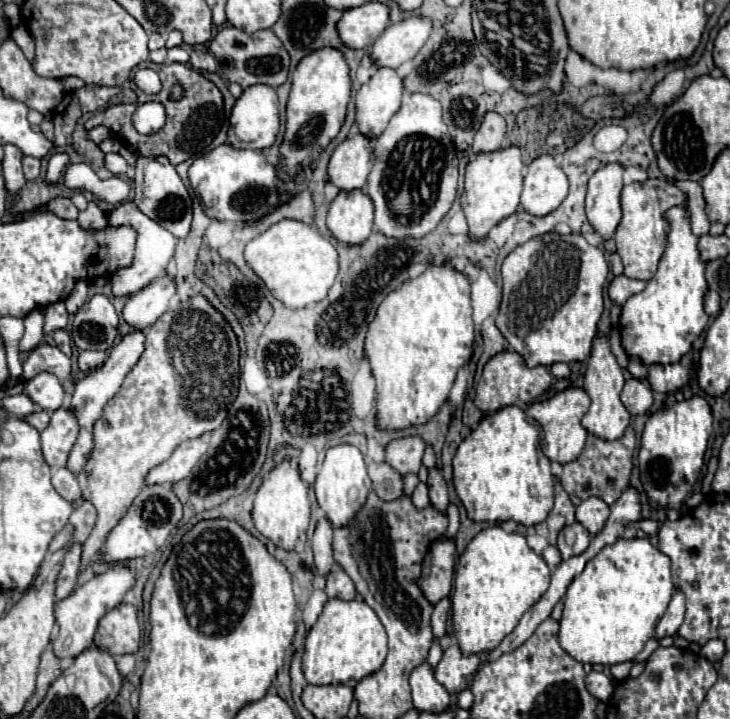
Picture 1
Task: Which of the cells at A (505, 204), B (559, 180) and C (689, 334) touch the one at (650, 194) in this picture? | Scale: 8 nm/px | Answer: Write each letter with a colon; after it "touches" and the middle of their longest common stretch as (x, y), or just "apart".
A: apart
B: apart
C: touches (667, 238)

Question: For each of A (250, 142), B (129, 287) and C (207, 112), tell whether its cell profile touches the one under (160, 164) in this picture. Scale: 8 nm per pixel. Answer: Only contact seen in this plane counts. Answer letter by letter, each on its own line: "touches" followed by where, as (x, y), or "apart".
A: apart
B: touches (154, 220)
C: touches (159, 155)

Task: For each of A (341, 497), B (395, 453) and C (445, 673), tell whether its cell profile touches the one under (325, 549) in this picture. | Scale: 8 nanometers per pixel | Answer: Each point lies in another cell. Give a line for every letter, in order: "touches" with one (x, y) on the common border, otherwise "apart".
A: touches (329, 521)
B: apart
C: apart

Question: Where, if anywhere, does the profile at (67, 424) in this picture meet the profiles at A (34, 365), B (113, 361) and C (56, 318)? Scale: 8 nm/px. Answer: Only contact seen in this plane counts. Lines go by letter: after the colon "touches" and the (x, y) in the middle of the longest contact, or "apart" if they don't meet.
A: apart
B: touches (77, 433)
C: apart

